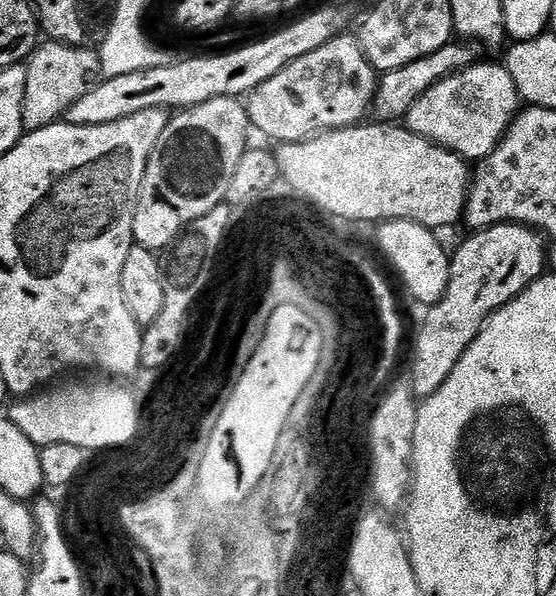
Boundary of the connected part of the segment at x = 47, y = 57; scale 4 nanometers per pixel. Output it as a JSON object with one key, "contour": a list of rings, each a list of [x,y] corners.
{"contour":[[[45,42],[27,61],[27,90],[23,98],[23,126],[34,132],[58,123],[68,108],[75,106],[87,90],[102,79],[101,58],[89,46]]]}

